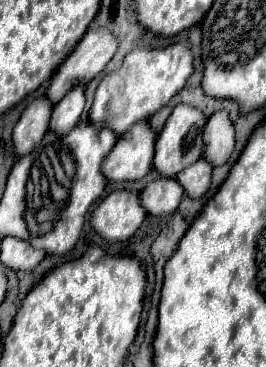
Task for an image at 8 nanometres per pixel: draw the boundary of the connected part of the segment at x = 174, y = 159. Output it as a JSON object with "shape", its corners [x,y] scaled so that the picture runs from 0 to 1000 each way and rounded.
{"shape":[[[665,283],[643,305],[643,316],[628,322],[590,392],[583,392],[583,436],[575,452],[590,458],[590,469],[605,480],[643,480],[658,485],[688,458],[718,452],[733,436],[748,436],[763,425],[763,349],[771,349],[778,322],[763,316],[763,305],[718,283]]]}

